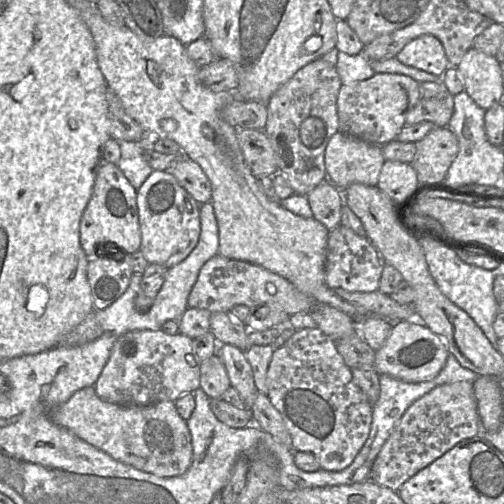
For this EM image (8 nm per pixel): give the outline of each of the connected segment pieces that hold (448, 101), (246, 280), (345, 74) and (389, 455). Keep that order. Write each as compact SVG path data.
M441 91L430 98L421 98L407 114L406 125L429 121L434 127L447 127L454 111L454 96L448 91Z
M220 255L213 256L200 270L187 300L188 308L228 313L237 305L248 308L266 303L278 305L288 315L309 314L314 300L301 293L286 279L259 265L245 261L232 260Z
M338 51L336 70L343 85L353 85L371 78L375 73L402 74L421 83L441 82L442 76L404 65L396 57L386 60L368 60L362 53L349 55Z
M459 381L435 387L405 411L375 458L370 480L397 492L409 478L456 444L477 436L479 419L473 383Z

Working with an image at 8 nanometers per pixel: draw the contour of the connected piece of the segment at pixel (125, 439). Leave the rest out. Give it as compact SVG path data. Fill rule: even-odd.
M90 386L75 392L65 403L50 408L47 411L47 415L54 424L69 430L83 441L104 451L115 460L159 477L182 475L192 463L192 437L186 420L179 415L173 401L164 401L147 406L118 405L99 398L94 387Z

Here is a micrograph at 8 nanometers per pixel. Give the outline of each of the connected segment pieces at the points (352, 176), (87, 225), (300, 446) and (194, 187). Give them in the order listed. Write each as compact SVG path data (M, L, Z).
M337 131L325 149L327 179L340 190L353 183L377 186L385 162L382 146Z
M100 162L96 171L91 197L80 219L80 245L88 261L103 257L109 253L107 249L117 249L116 252L133 253L140 249L141 232L137 209L137 190L130 184L116 164Z
M319 328L301 329L285 343L283 347L273 351L272 359L267 371L268 398L272 405L282 416L285 426L292 438L292 450L312 453L320 464L320 469L327 471L341 471L347 468L355 459L364 443L369 437L372 424L372 405L369 403L364 392L353 380L351 368L349 368L343 357L338 353L334 341L325 335Z
M182 157L168 170L178 183L199 203L211 201L211 184L202 168L195 161Z

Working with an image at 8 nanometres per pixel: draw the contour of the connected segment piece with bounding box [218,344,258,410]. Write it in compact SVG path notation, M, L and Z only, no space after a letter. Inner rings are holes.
M223 345L218 356L227 371L231 386L234 387L246 409L251 409L258 394L255 387L252 368L245 356L245 352L232 345Z

